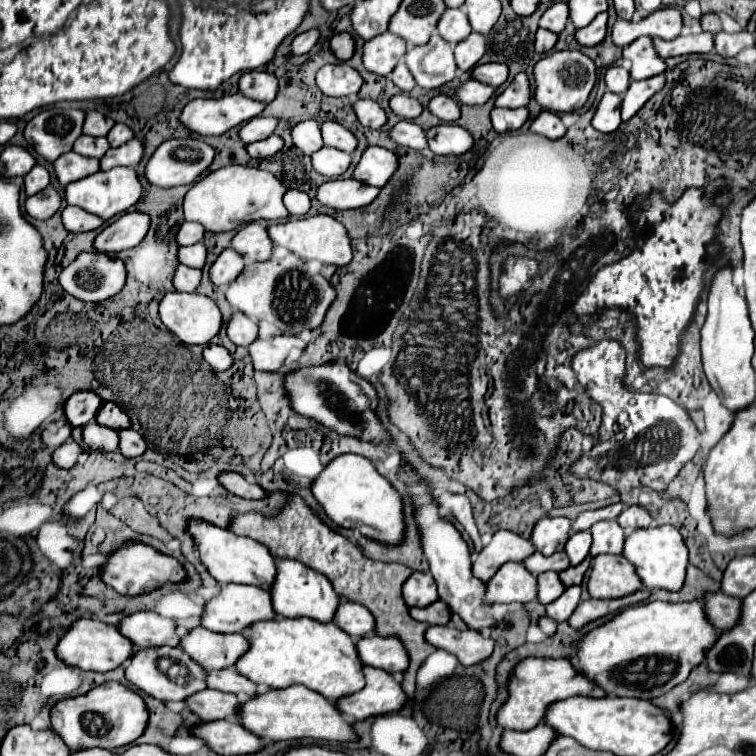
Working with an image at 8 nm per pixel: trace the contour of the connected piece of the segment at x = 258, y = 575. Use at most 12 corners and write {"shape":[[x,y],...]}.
{"shape":[[200,518],[186,522],[218,582],[268,590],[276,560],[266,546]]}

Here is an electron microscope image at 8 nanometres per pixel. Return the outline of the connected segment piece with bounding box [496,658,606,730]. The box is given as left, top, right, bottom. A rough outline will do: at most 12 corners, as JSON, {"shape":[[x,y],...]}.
{"shape":[[524,658],[496,712],[504,730],[532,730],[546,706],[606,696],[566,658]]}

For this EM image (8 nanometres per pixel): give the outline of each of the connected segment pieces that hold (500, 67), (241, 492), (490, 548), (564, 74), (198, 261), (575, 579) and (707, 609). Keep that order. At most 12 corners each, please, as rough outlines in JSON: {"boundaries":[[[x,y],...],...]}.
{"boundaries":[[[478,64],[472,78],[498,88],[508,78],[506,64]],[[224,470],[220,486],[240,498],[264,498],[266,492],[242,474]],[[498,530],[472,564],[486,582],[504,562],[522,562],[534,552],[530,540]],[[578,50],[534,66],[534,100],[550,112],[586,104],[594,62]],[[204,244],[178,248],[178,262],[202,268],[206,262]],[[590,558],[562,570],[564,586],[580,584],[590,566]],[[706,592],[706,618],[720,632],[740,618],[740,600],[722,592]]]}

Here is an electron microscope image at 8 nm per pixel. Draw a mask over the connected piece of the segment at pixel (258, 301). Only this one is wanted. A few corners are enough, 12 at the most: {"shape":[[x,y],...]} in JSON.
{"shape":[[296,256],[246,266],[234,310],[284,334],[320,326],[336,296]]}

